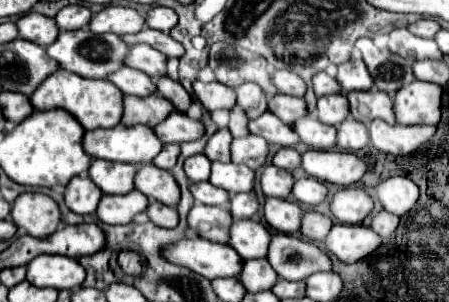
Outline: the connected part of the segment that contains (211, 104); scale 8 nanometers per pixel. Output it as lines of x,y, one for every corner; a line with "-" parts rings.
193,81
193,91
195,91
195,97
203,103
203,107
207,111
231,109
235,105
235,91
217,81
213,81
213,83

